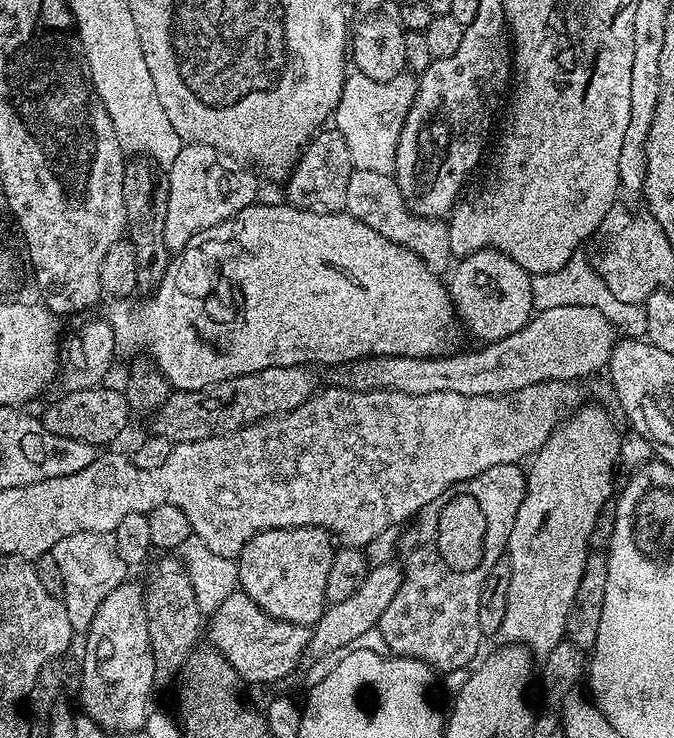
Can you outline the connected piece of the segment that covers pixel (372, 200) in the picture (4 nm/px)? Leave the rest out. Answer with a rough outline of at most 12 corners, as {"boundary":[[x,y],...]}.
{"boundary":[[354,170],[344,211],[433,270],[447,223],[414,215],[387,172]]}

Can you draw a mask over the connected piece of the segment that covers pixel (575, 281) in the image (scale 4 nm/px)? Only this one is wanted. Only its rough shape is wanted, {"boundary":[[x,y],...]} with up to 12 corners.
{"boundary":[[577,250],[533,277],[535,311],[590,306],[629,339],[647,335],[643,305],[621,302]]}

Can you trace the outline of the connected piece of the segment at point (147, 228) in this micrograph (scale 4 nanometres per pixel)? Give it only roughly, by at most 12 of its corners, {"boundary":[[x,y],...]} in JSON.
{"boundary":[[133,155],[124,165],[126,239],[136,286],[151,294],[170,253],[168,182],[161,165]]}

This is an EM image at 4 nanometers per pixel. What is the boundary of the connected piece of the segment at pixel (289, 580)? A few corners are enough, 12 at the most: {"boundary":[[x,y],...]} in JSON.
{"boundary":[[324,528],[262,530],[242,546],[239,591],[315,626],[334,555]]}

